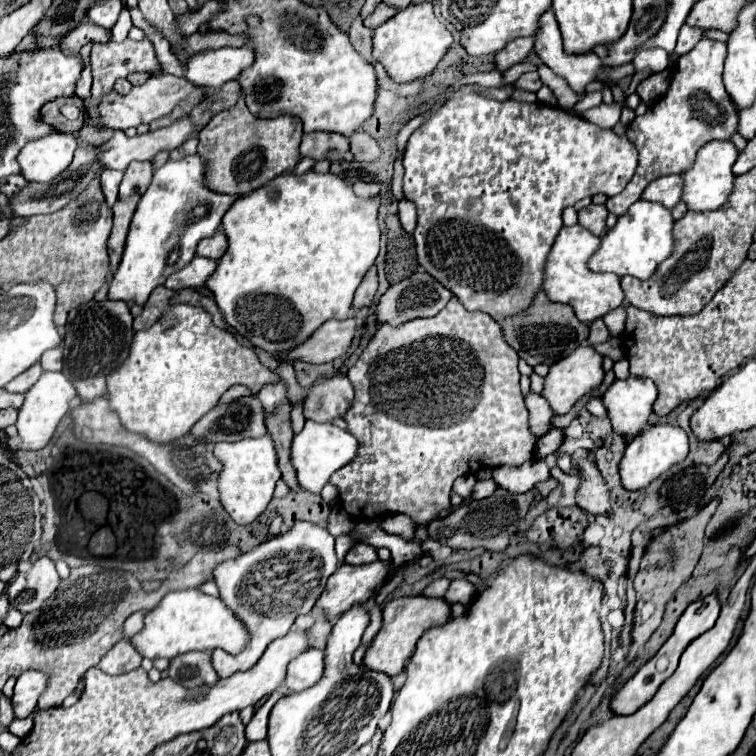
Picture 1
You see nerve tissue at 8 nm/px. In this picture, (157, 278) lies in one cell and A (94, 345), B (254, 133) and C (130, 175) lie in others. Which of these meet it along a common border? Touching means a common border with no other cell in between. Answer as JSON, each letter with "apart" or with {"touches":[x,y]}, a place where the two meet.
{"A":{"touches":[119,300]},"B":{"touches":[205,177]},"C":{"touches":[149,183]}}

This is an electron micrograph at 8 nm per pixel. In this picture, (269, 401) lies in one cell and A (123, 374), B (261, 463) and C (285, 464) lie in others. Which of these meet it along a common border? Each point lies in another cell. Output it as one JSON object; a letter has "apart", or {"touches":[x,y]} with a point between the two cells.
{"A":{"touches":[268,384]},"B":"apart","C":{"touches":[277,409]}}

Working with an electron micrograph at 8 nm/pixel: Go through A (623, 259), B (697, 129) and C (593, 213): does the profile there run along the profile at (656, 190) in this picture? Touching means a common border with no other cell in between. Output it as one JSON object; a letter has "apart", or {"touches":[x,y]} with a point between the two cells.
{"A":{"touches":[658,203]},"B":{"touches":[657,178]},"C":"apart"}

